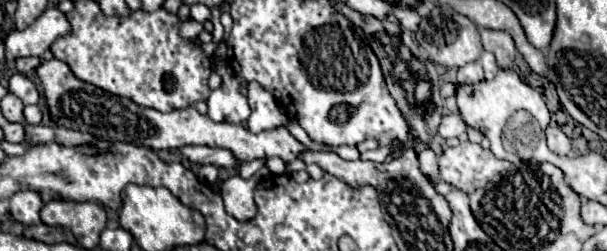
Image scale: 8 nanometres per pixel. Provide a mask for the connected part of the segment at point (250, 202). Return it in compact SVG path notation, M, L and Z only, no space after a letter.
M230 176L220 186L226 212L240 222L252 220L256 216L256 204L254 204L254 196L252 196L254 186L256 186L254 178L244 180L240 176Z

